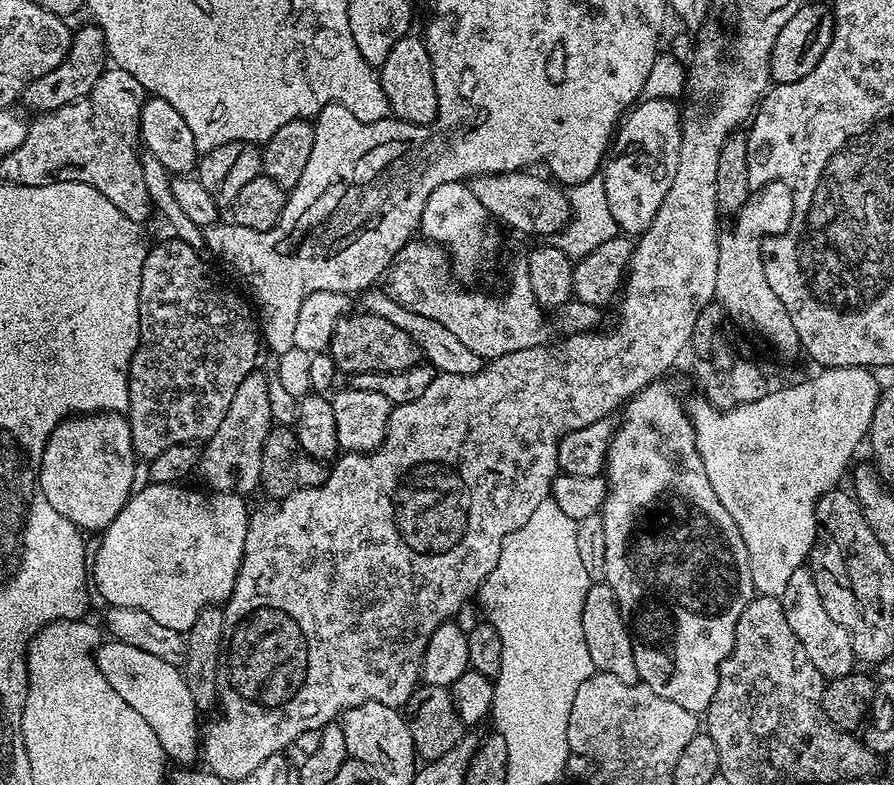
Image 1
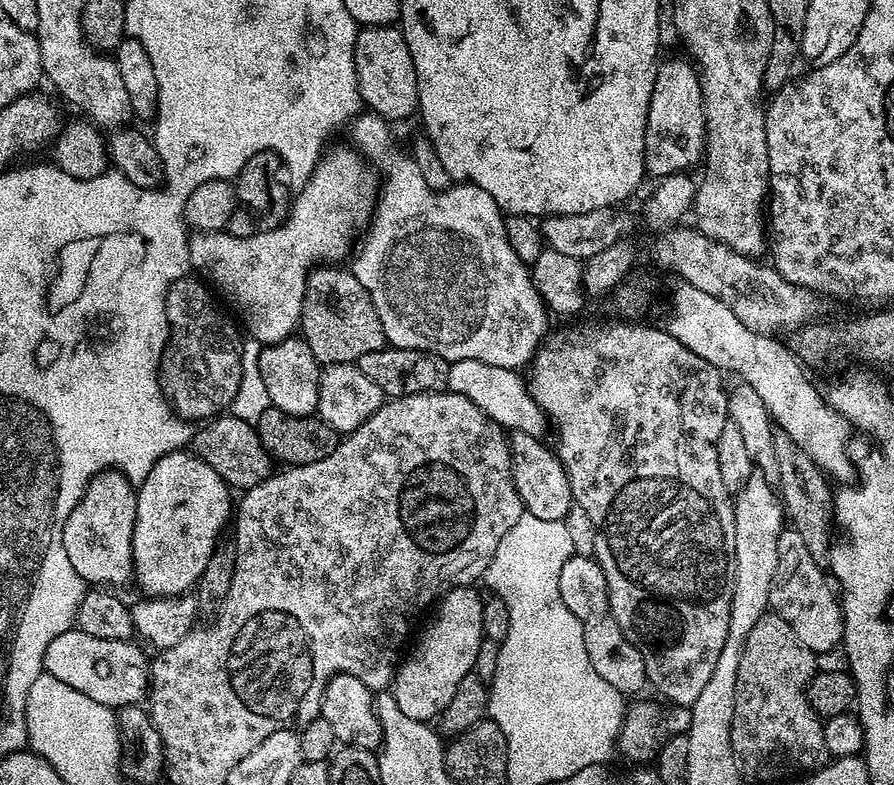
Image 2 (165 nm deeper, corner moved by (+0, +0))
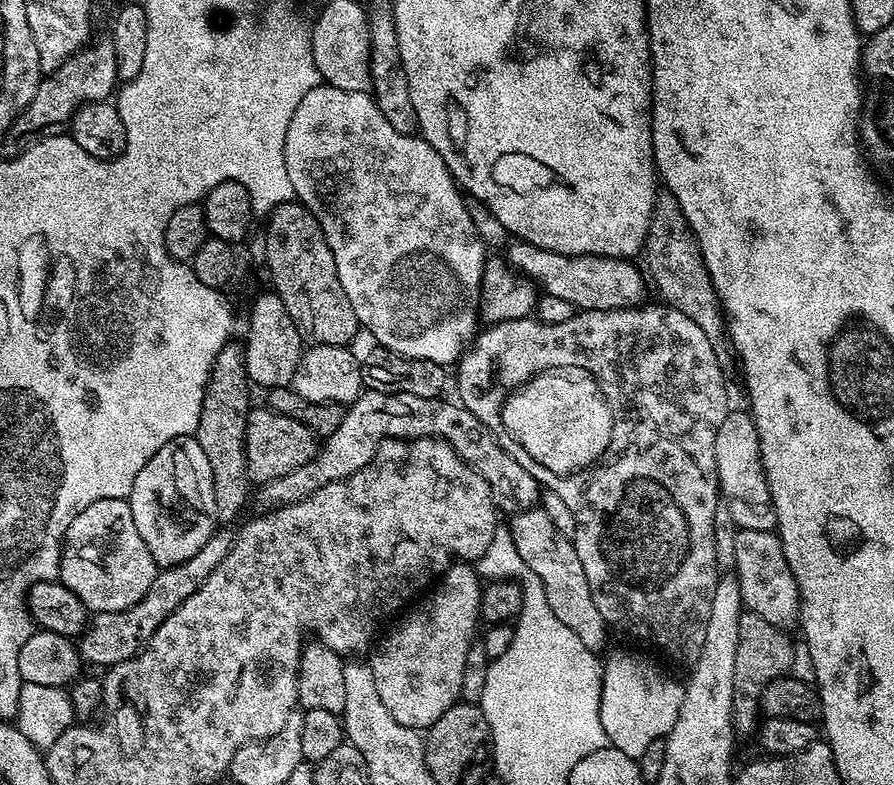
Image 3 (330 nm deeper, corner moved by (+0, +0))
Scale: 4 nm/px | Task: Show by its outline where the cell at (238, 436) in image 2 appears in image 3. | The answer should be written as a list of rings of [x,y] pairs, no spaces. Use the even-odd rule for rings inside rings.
[[[267,406],[253,407],[246,418],[246,438],[244,439],[248,479],[259,486],[274,478],[282,478],[282,474],[290,474],[290,470],[298,470],[298,466],[310,462],[318,451],[318,438],[302,422],[294,422],[294,418],[286,418],[286,414],[273,412]]]

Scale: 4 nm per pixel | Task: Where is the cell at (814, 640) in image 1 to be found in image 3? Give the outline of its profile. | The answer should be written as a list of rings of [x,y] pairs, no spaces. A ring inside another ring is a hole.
[[[739,529],[736,534],[734,575],[745,609],[758,618],[766,618],[770,626],[792,630],[800,623],[798,582],[786,562],[782,542],[775,531]]]

